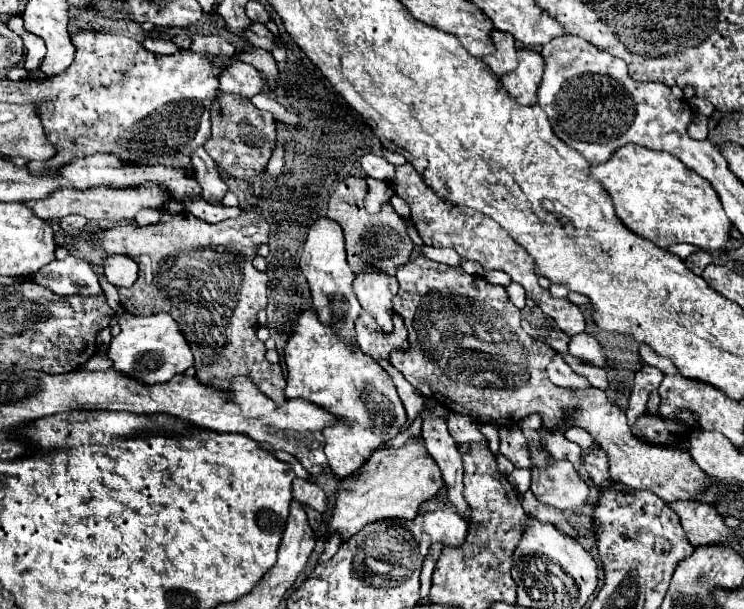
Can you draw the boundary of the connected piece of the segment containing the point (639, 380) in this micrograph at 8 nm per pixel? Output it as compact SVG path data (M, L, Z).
M644 367L636 373L636 379L634 379L634 387L630 391L630 405L628 405L628 423L632 425L644 411L646 411L646 401L648 401L648 395L660 387L662 383L662 377L664 373L660 369L654 369L654 367Z

